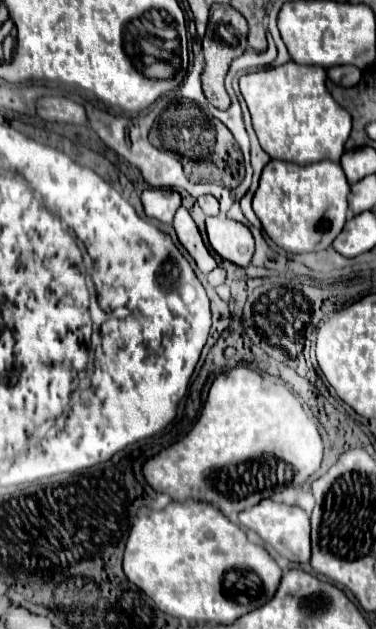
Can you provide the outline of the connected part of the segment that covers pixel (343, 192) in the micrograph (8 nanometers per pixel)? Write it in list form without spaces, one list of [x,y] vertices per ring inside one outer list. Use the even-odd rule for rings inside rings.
[[[270,161],[262,171],[252,209],[262,221],[266,235],[284,251],[324,251],[332,245],[348,219],[348,193],[350,185],[346,175],[334,161],[318,161],[312,165]]]

